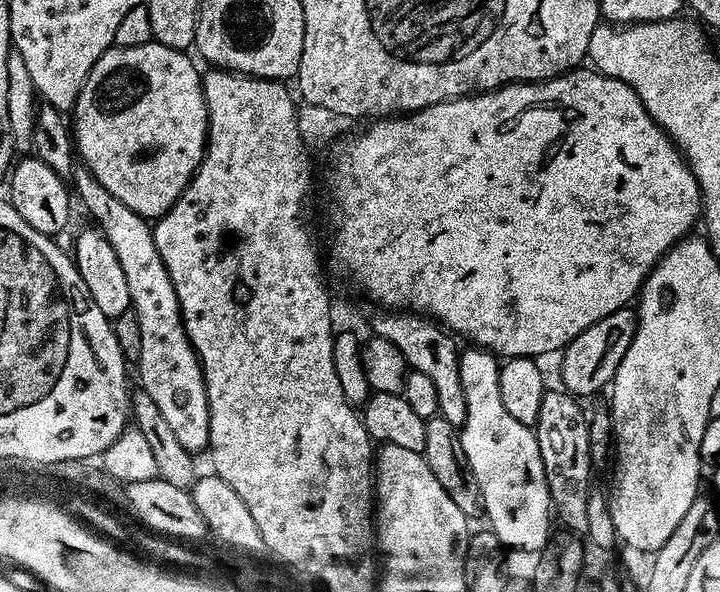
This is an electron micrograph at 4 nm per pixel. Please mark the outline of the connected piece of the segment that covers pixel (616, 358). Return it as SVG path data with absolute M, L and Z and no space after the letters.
M631 307L620 308L614 314L594 322L578 338L574 338L562 349L560 360L560 380L565 389L576 398L592 396L611 385L616 377L622 358L626 358L626 350L630 350L630 342L636 333L636 313Z

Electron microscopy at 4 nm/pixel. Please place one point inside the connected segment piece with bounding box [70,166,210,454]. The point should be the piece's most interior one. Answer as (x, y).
(170, 372)

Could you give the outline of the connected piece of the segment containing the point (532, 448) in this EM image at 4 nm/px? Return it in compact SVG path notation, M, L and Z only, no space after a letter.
M475 346L463 349L460 352L460 373L462 390L466 390L466 422L463 428L459 429L460 441L470 470L474 470L474 478L478 478L478 486L482 490L484 516L486 521L488 520L487 527L500 539L505 549L517 548L520 552L537 551L536 553L539 553L549 547L548 515L551 517L554 511L536 433L529 425L518 422L518 418L513 418L506 410L502 402L502 393L498 390L500 364L493 353Z

